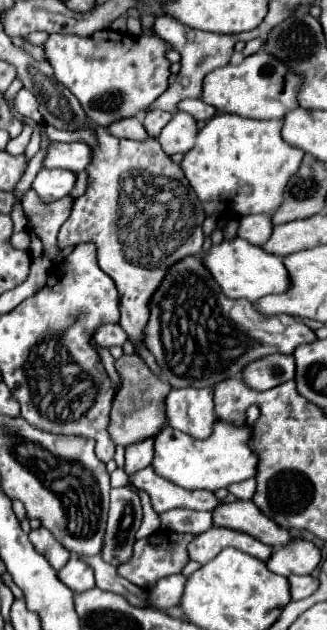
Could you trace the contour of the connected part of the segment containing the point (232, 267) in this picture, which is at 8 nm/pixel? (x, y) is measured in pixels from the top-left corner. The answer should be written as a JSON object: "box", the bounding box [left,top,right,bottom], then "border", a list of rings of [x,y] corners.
{"box":[202,237,290,303],"border":[[[240,237],[232,241],[224,239],[220,245],[212,245],[212,249],[202,257],[202,261],[206,261],[212,277],[218,281],[218,285],[230,299],[248,299],[254,303],[270,293],[286,293],[290,287],[290,275],[286,273],[288,269],[284,265],[284,257],[272,255]]]}

